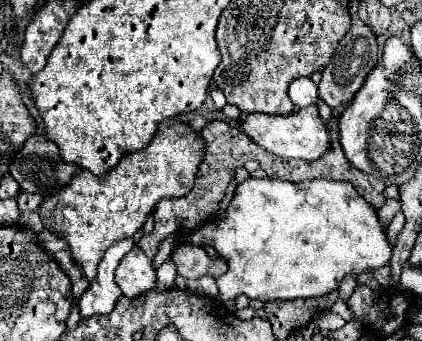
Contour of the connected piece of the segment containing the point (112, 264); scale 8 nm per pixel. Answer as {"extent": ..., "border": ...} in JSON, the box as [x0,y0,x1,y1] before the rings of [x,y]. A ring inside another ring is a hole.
{"extent":[77,238,135,318],"border":[[[125,238],[121,242],[115,242],[105,252],[101,266],[99,266],[99,272],[97,272],[97,278],[91,282],[89,290],[77,302],[81,318],[91,318],[95,314],[109,314],[117,306],[117,302],[123,294],[121,294],[121,288],[115,284],[115,270],[119,266],[121,258],[133,246],[135,246],[133,240]]]}

